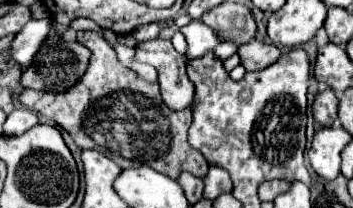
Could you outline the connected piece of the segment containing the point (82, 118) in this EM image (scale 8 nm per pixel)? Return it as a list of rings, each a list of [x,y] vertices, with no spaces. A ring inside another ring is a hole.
[[[77,31],[77,41],[91,51],[83,77],[65,93],[25,89],[21,93],[21,103],[61,125],[81,149],[97,149],[121,169],[149,165],[171,179],[175,179],[179,171],[205,177],[207,161],[187,141],[193,105],[183,111],[169,109],[161,99],[159,85],[147,83],[133,71],[125,69],[117,61],[115,49],[99,33]]]

